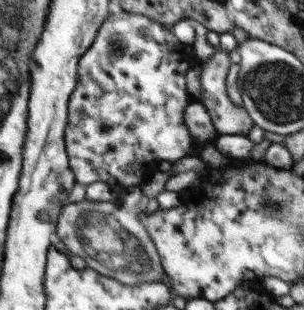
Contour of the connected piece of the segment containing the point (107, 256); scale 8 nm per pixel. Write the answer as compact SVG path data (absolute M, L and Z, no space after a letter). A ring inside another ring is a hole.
M141 186L130 188L130 196L120 206L116 202L91 202L84 199L77 204L67 203L56 220L55 239L61 239L71 254L78 254L85 260L86 266L96 270L99 275L108 276L120 283L137 286L146 282L163 282L163 267L161 259L151 241L149 233L140 223L141 213L145 209L145 197Z

